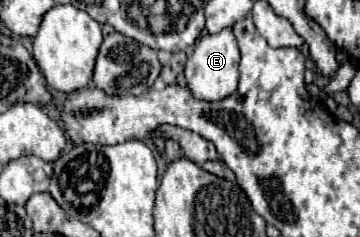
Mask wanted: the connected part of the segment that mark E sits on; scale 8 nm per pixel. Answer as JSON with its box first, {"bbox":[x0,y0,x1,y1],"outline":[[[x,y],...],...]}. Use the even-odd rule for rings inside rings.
{"bbox":[184,28,240,102],"outline":[[[224,28],[218,34],[202,36],[194,46],[194,52],[188,58],[186,70],[184,70],[190,92],[206,102],[214,102],[230,96],[238,86],[238,76],[240,76],[238,64],[240,64],[240,48],[232,28]]]}

